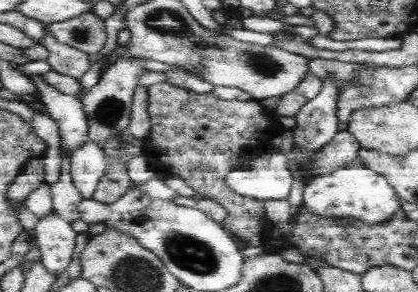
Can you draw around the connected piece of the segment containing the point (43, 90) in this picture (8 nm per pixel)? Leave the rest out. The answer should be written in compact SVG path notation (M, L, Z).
M26 75L27 80L36 88L41 103L59 126L59 156L62 163L71 165L72 153L91 141L89 122L82 95L65 94L53 88L45 75Z

